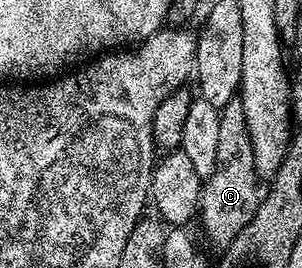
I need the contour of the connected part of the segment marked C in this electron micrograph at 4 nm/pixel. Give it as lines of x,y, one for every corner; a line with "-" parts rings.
235,97
228,101
228,105
221,107
218,115
215,171
201,188
200,219
202,217
202,227
206,230
207,237
218,249
225,249
256,213
260,202
260,176
256,169
256,157
252,153
252,141
248,137
248,121
244,121
241,98

